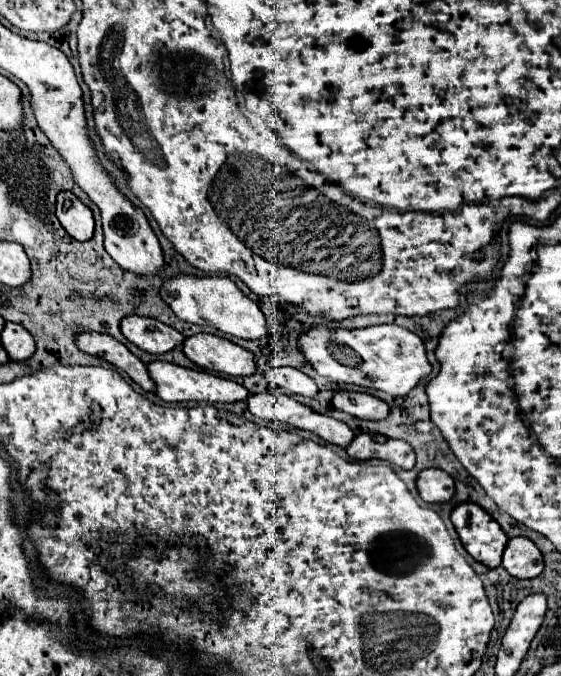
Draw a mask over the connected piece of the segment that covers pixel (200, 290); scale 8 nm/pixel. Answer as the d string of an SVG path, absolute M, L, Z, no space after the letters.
M178 274L162 284L160 296L172 308L172 312L184 322L214 326L220 332L228 330L230 336L246 340L256 340L268 334L268 326L258 304L248 296L244 296L228 276L196 278L190 274Z

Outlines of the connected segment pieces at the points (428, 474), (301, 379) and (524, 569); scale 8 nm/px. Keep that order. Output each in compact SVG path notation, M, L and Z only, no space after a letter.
M440 468L422 470L416 486L424 502L448 502L454 496L454 480Z
M270 368L266 372L266 378L269 388L280 388L286 394L298 394L308 398L318 394L314 380L296 368Z
M516 536L508 540L502 566L514 578L536 578L544 570L540 550L530 538L524 538L524 536Z

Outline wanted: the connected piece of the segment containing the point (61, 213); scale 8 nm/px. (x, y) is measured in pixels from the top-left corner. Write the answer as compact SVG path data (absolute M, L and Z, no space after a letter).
M60 192L56 198L56 216L62 228L76 240L90 240L94 234L92 210L78 200L72 192Z

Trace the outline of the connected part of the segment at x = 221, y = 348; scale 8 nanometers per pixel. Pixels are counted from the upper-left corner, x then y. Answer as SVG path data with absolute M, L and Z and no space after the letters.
M214 334L190 336L182 342L182 348L184 354L204 370L228 376L250 376L256 372L252 352Z

